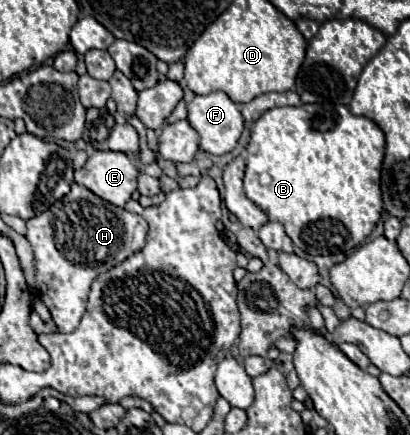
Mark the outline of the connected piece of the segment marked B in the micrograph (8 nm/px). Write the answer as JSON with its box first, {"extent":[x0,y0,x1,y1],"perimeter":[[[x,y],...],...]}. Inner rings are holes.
{"extent":[244,105,384,255],"perimeter":[[[298,105],[266,111],[252,127],[246,147],[244,193],[270,221],[284,225],[288,237],[310,255],[348,253],[364,243],[382,213],[380,169],[384,159],[384,133],[368,117],[356,117],[344,105]]]}

